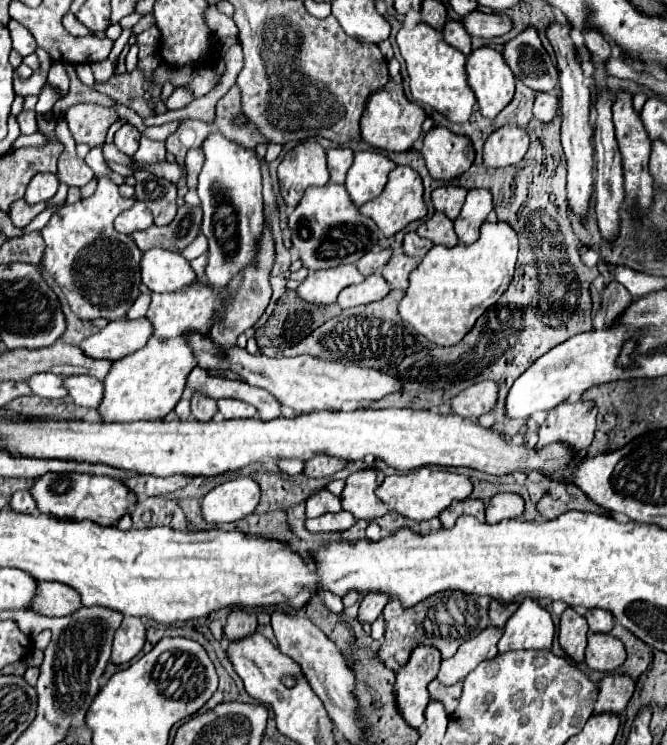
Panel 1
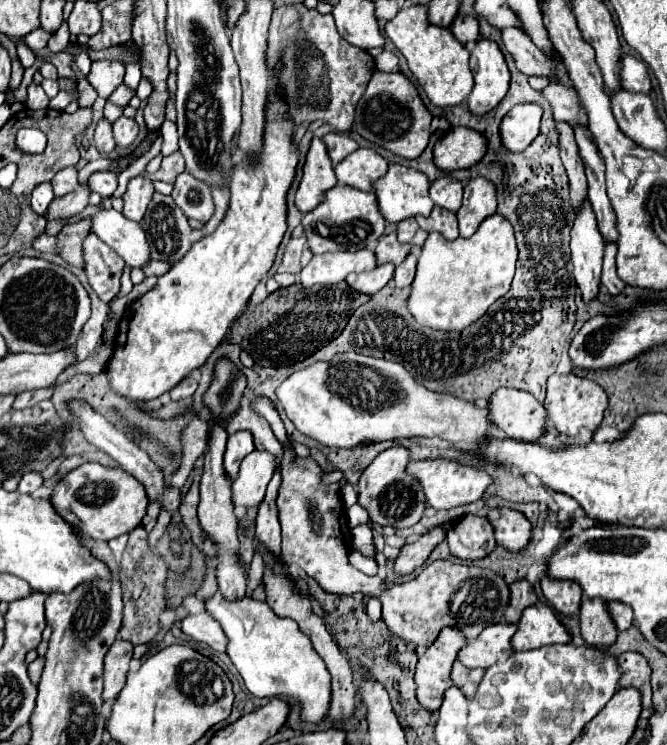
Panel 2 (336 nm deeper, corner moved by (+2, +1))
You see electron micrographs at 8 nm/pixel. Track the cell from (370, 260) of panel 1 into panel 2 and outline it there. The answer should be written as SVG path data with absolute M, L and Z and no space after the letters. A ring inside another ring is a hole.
M391 232L391 234L385 234L379 240L379 244L375 248L375 258L377 258L377 264L391 262L391 264L397 266L397 264L401 264L405 260L405 256L409 254L409 250L411 250L411 246L409 244L401 244L397 240L397 234Z

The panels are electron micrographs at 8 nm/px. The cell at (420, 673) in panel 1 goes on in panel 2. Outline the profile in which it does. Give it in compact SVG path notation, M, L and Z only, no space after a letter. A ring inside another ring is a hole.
M443 628L437 640L427 648L427 652L419 658L415 670L417 684L417 700L419 704L433 712L441 706L445 690L451 686L451 666L457 658L459 648L465 644L465 638L455 628Z

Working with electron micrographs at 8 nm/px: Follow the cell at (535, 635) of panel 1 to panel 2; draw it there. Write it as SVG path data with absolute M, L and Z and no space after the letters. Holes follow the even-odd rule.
M537 602L523 610L517 632L513 636L515 652L533 650L549 644L565 644L565 642L571 642L571 636L547 604Z

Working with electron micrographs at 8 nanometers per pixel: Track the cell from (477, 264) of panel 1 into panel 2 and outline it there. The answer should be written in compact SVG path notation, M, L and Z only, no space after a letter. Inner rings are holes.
M499 214L489 216L467 240L457 238L449 242L441 234L431 232L417 262L417 276L411 284L407 308L427 328L461 332L479 320L497 298L509 292L515 262L517 246L513 226Z

